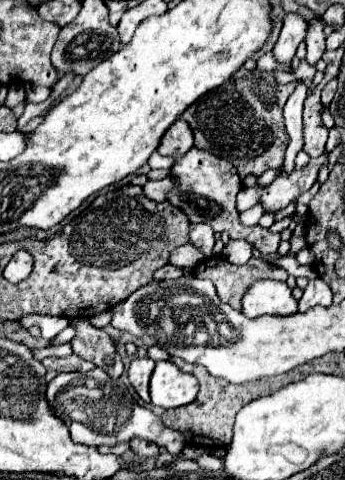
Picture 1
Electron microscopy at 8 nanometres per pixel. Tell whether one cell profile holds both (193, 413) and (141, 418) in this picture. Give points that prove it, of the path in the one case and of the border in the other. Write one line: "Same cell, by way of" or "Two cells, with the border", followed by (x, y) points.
Two cells, with the border (160, 417), (161, 421), (167, 427), (170, 427), (175, 431), (179, 431), (179, 433), (182, 433), (184, 435), (186, 444)

